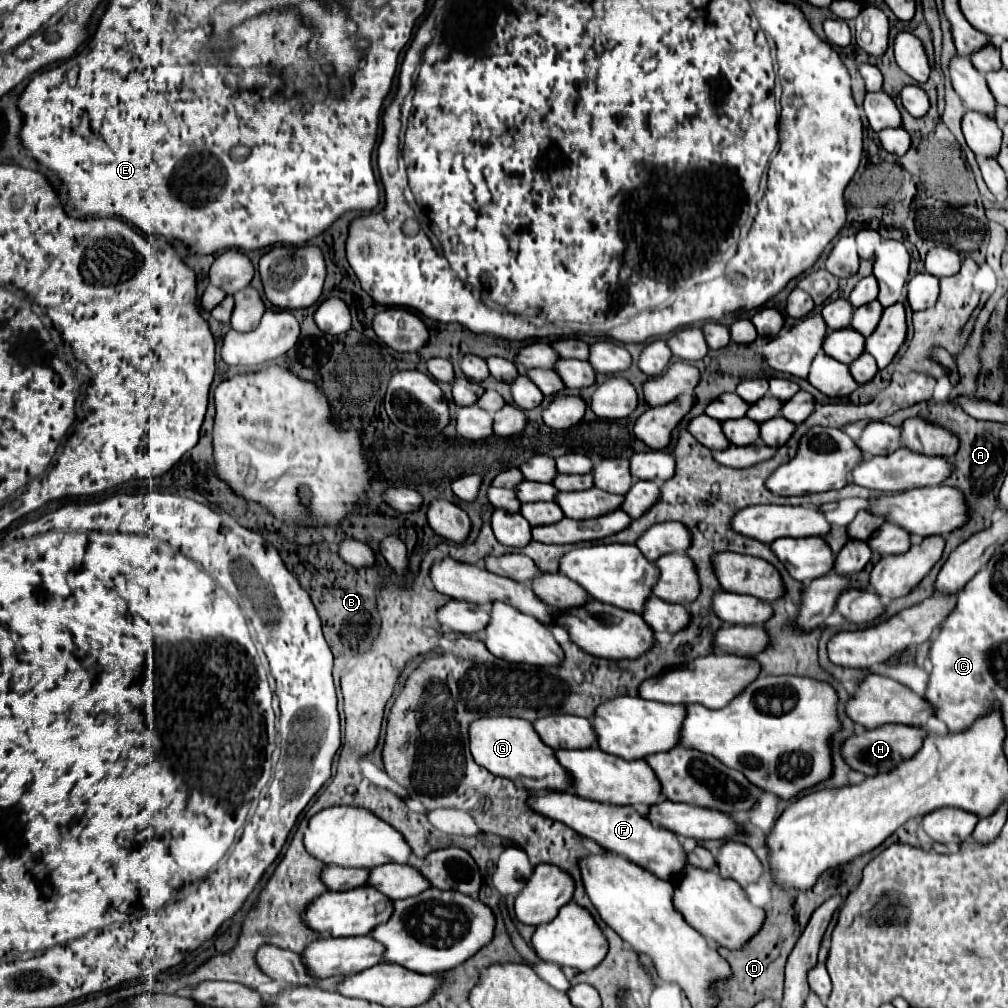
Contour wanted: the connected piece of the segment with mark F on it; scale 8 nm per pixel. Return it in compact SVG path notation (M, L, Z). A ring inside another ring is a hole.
M547 791L545 795L531 793L529 799L527 799L527 805L535 813L541 813L545 817L559 821L559 823L565 823L575 833L579 833L583 837L591 837L605 851L627 857L635 865L641 865L643 869L655 873L659 879L673 879L675 875L681 873L681 869L685 865L683 863L685 861L683 859L685 849L677 841L677 835L659 827L659 825L653 825L641 813L637 813L635 807L603 805L603 803L581 799L581 797L577 797L575 793L569 793L569 791Z

